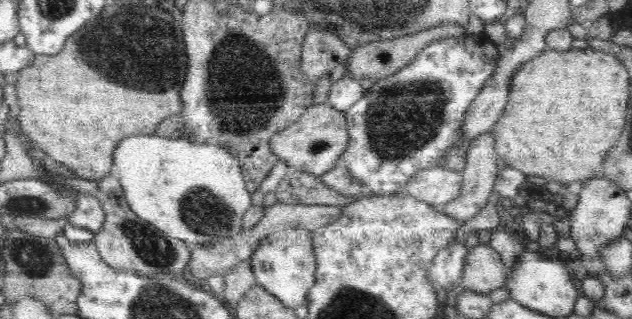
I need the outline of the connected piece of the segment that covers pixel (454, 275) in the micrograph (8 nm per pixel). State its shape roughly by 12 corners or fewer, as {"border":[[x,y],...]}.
{"border":[[452,242],[434,258],[429,284],[450,292],[460,284],[469,247]]}

